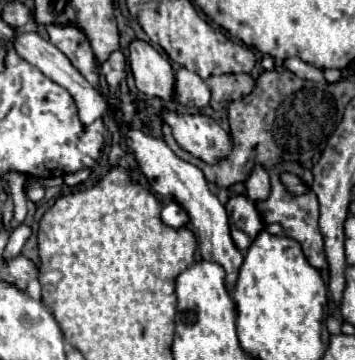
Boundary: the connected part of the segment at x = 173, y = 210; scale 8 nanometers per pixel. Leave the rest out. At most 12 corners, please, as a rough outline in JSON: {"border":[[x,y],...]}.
{"border":[[178,203],[162,209],[162,221],[174,229],[188,223],[188,213]]}

